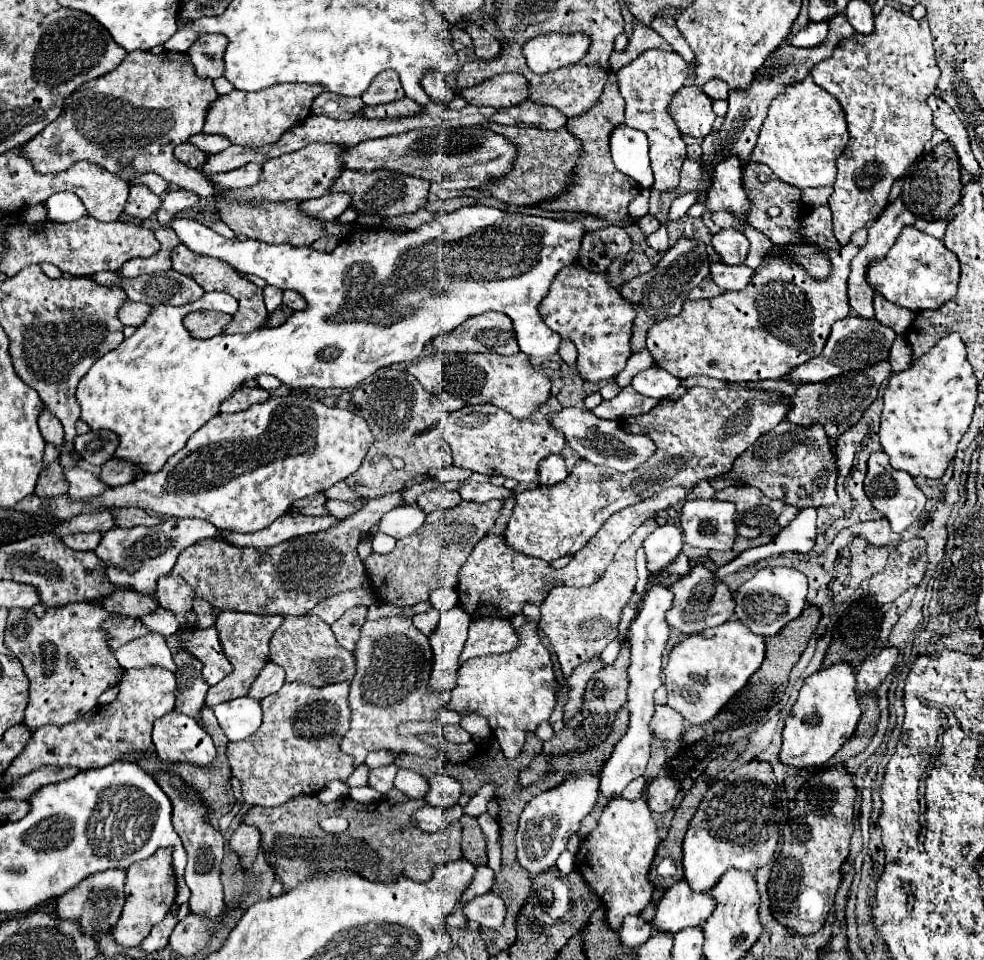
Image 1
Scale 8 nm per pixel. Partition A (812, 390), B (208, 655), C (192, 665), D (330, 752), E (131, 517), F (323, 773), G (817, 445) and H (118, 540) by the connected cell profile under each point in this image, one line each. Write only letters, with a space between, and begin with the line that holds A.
A
B
C
D F
E
G
H

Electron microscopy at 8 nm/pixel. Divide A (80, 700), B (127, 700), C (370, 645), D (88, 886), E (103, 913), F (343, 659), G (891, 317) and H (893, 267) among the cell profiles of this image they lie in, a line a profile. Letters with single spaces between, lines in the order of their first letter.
A
B
C
D E
F
G
H

